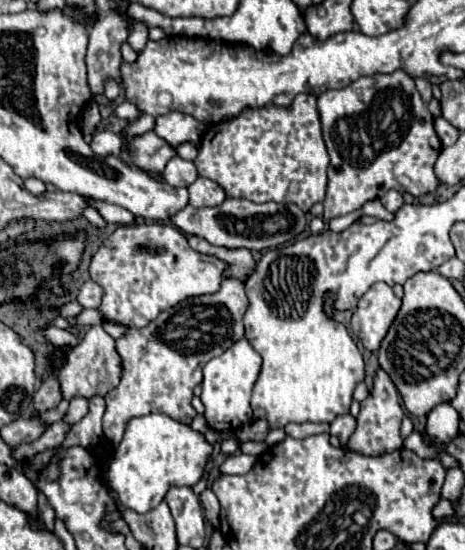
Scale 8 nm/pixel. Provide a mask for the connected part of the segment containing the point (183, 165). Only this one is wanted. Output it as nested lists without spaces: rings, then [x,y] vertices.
[[[175,155],[167,167],[163,169],[163,179],[165,183],[169,183],[171,187],[189,187],[195,179],[197,179],[197,171],[195,165],[191,161],[181,159],[179,155]]]

